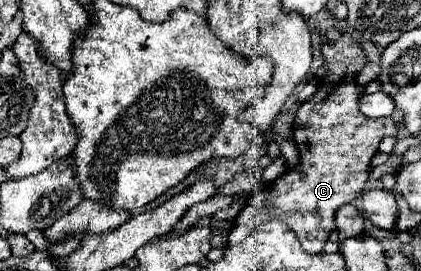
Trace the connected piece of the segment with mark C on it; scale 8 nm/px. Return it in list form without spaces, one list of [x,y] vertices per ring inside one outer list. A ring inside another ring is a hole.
[[[331,29],[323,39],[323,57],[325,57],[329,75],[321,81],[317,93],[311,99],[307,99],[295,113],[293,137],[295,137],[295,143],[299,147],[299,155],[301,155],[301,159],[299,159],[301,171],[283,173],[273,183],[269,183],[269,187],[265,185],[263,191],[253,195],[253,199],[245,205],[245,209],[235,219],[233,231],[229,233],[229,245],[237,245],[247,227],[259,227],[267,221],[281,221],[281,223],[289,225],[291,231],[295,231],[301,247],[307,253],[313,253],[313,255],[321,253],[325,241],[329,239],[329,233],[335,229],[335,211],[341,205],[353,201],[355,195],[365,187],[365,183],[369,179],[371,159],[377,153],[381,139],[385,135],[397,133],[397,125],[393,119],[389,119],[389,117],[387,119],[369,119],[359,113],[357,103],[359,103],[359,97],[363,95],[363,89],[355,87],[355,77],[367,61],[363,59],[361,49],[357,47],[357,39],[353,39],[349,33],[341,33],[339,29]]]

